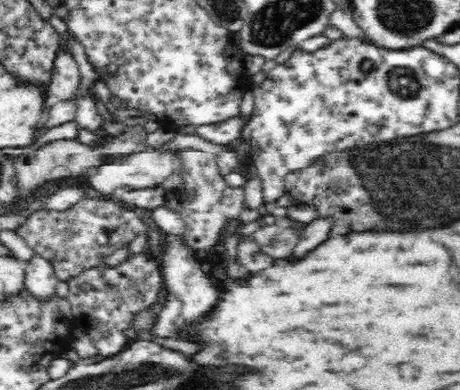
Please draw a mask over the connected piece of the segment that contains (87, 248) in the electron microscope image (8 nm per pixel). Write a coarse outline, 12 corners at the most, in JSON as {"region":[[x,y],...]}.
{"region":[[93,194],[16,230],[68,281],[147,226]]}

